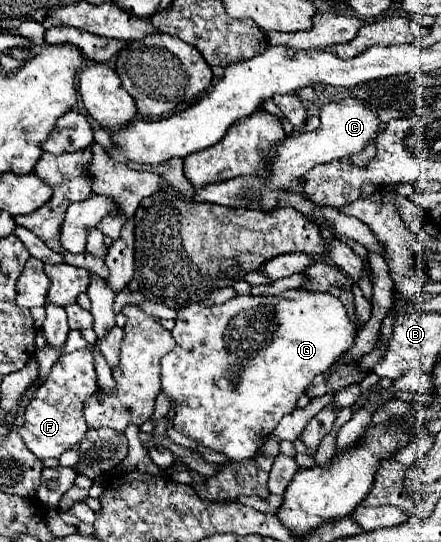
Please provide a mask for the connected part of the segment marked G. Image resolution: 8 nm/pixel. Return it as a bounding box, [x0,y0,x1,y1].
[162,289,358,461]

